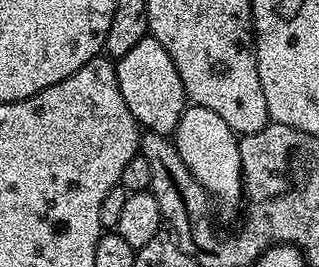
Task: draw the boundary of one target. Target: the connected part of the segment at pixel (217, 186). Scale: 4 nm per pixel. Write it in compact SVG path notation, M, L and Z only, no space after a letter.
M191 104L184 108L173 133L173 143L181 162L201 182L212 201L223 204L240 203L243 194L243 171L239 153L239 136L227 123L225 118L205 110L205 106Z

